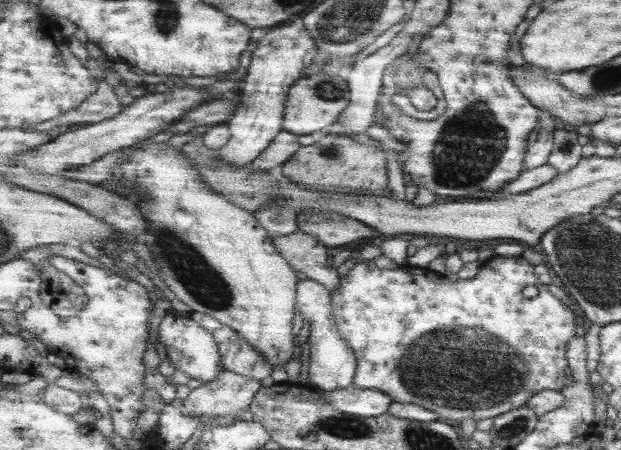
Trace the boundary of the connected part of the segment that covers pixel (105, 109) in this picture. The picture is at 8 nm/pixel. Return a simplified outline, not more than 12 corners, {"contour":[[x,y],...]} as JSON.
{"contour":[[100,82],[82,106],[38,124],[82,126],[114,120],[126,108],[114,86]]}

